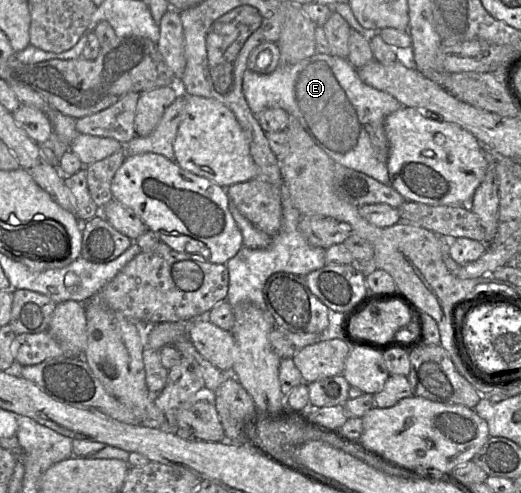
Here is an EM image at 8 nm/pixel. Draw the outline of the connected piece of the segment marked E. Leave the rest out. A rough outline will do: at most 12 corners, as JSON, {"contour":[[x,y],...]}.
{"contour":[[347,59],[247,68],[254,115],[284,109],[337,164],[390,184],[403,105]]}

